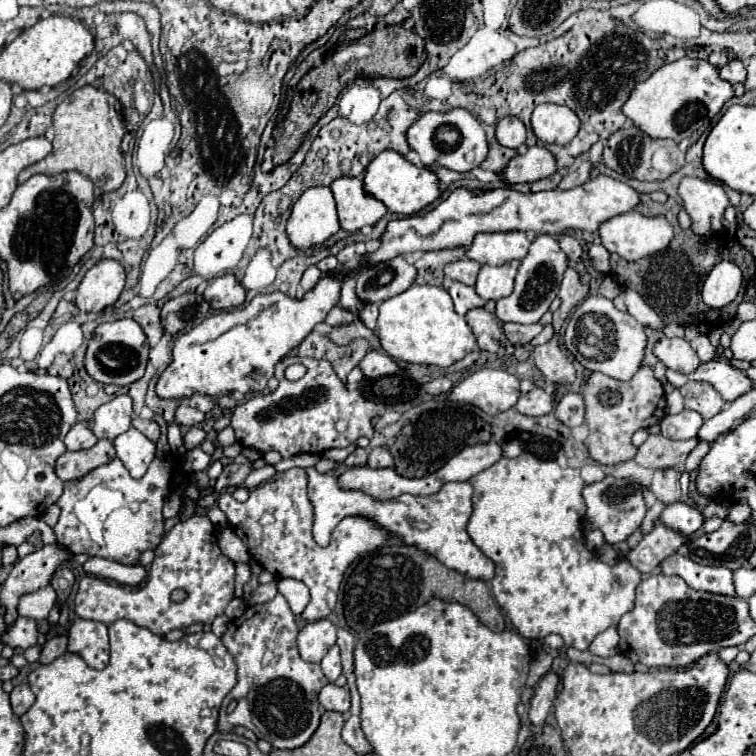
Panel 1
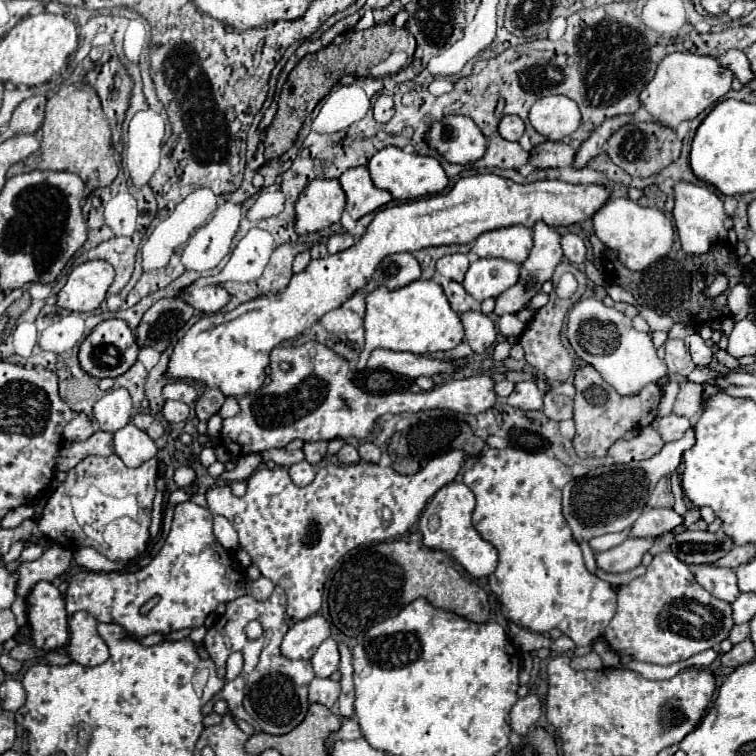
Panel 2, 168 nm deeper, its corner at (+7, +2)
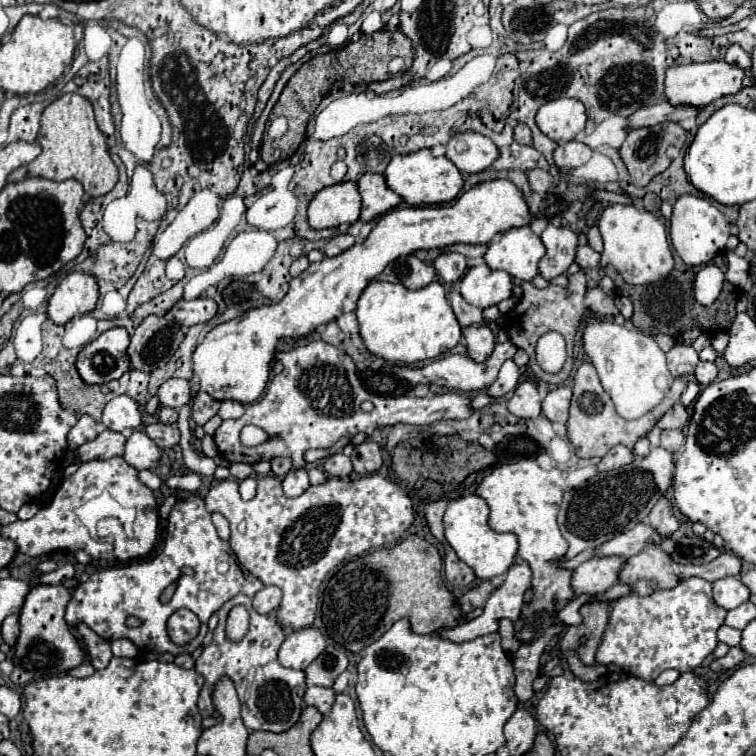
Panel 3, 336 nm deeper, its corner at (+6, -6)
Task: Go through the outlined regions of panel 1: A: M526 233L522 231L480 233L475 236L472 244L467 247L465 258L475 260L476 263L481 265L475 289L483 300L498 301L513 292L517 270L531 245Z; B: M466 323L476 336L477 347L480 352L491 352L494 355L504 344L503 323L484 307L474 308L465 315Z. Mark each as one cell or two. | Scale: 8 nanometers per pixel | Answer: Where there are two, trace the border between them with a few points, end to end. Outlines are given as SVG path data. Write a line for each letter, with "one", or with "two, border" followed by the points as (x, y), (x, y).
A: two, border (521, 260), (516, 258), (499, 265), (481, 265)
B: one

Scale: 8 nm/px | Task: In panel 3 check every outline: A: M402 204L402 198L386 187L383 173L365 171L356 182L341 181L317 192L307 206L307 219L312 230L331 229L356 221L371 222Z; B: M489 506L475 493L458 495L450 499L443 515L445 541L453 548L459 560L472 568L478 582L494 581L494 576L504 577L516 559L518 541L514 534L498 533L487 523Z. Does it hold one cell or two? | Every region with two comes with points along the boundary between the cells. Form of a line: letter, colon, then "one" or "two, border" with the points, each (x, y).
A: two, border (356, 182), (355, 186), (360, 197), (359, 220)
B: one

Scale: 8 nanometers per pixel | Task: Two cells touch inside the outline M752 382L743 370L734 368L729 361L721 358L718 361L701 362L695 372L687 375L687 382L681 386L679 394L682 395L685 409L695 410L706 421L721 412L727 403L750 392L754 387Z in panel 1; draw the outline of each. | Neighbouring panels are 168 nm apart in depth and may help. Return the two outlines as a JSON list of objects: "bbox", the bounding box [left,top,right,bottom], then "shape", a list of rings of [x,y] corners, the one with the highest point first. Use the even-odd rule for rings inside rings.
[{"bbox":[687,358,754,404],"shape":[[[722,358],[718,361],[701,362],[695,372],[687,375],[687,379],[712,385],[726,404],[747,394],[754,387],[753,381],[747,378],[743,370],[734,368]]]},{"bbox":[679,379,726,421],"shape":[[[687,379],[679,394],[682,395],[685,409],[695,410],[705,421],[716,416],[726,405],[720,393],[702,381]]]}]

